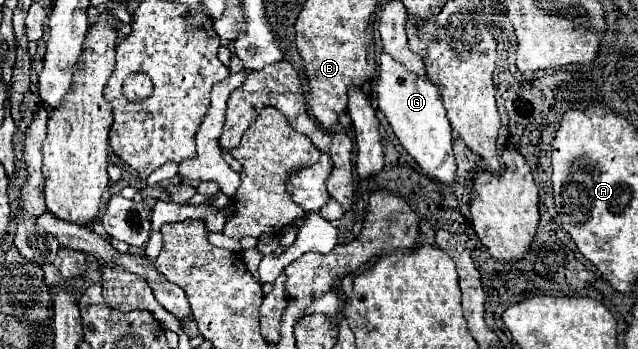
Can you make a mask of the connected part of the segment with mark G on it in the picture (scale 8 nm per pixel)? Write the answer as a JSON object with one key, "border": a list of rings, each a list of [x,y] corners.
{"border":[[[381,53],[377,71],[377,101],[401,147],[419,163],[419,167],[429,177],[445,185],[455,185],[457,165],[451,149],[451,123],[447,119],[441,93],[431,83],[431,79],[427,75],[421,77],[407,71],[407,67],[399,65],[391,55]]]}

